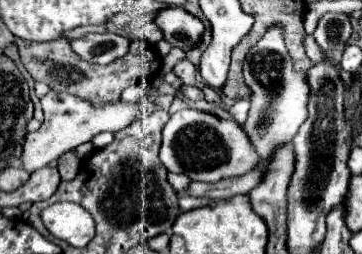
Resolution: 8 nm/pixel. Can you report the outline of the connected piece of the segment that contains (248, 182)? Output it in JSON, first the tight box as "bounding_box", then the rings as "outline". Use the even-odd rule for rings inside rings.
{"bounding_box":[188,167,266,199],"outline":[[[254,167],[246,175],[240,177],[230,177],[222,179],[216,183],[198,183],[192,181],[188,187],[188,195],[194,197],[210,197],[210,199],[232,199],[236,195],[248,195],[256,185],[262,183],[266,169],[264,167]]]}

